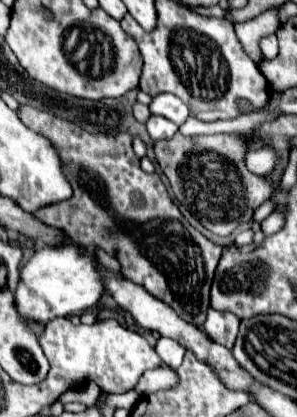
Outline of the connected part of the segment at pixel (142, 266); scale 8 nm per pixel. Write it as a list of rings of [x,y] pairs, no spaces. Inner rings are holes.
[[[20,104],[18,118],[30,130],[42,134],[50,140],[54,150],[62,160],[62,172],[72,186],[72,198],[54,202],[48,206],[40,206],[34,212],[34,218],[46,226],[52,226],[72,242],[80,242],[82,246],[100,246],[106,254],[114,256],[122,264],[122,274],[126,280],[140,284],[146,288],[154,298],[166,302],[176,314],[194,324],[202,326],[206,318],[206,310],[210,308],[210,284],[218,260],[224,252],[222,246],[204,238],[198,230],[194,230],[180,210],[174,206],[172,198],[166,192],[158,174],[146,174],[140,168],[140,158],[132,150],[132,136],[130,134],[90,134],[78,124],[54,116],[50,112],[42,112],[28,104]]]

